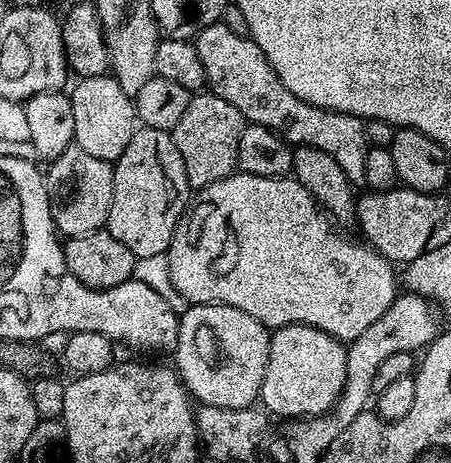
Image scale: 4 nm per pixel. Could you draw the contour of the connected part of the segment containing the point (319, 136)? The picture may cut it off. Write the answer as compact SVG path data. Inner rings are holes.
M220 20L200 31L193 44L196 52L200 52L209 89L216 96L228 100L228 104L232 104L232 108L236 108L247 123L279 134L291 147L311 146L320 148L320 152L328 152L328 156L344 168L344 176L348 176L352 184L364 183L364 156L368 143L363 119L344 112L325 110L300 100L300 96L292 96L254 39L232 32L232 28Z

